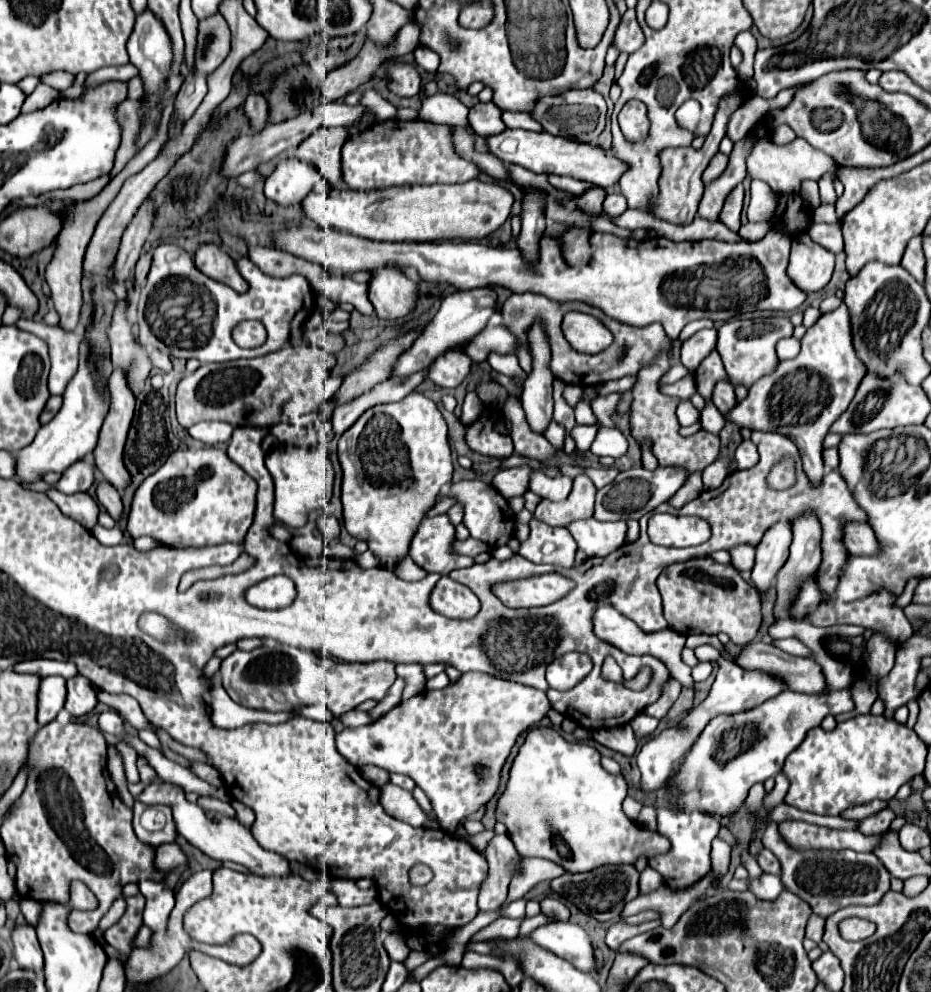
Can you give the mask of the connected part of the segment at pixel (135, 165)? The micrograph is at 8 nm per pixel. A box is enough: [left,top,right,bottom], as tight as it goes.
[45,95,176,330]

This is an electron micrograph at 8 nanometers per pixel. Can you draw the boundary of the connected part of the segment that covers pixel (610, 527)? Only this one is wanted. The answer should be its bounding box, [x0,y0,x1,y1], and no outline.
[567,518,627,558]

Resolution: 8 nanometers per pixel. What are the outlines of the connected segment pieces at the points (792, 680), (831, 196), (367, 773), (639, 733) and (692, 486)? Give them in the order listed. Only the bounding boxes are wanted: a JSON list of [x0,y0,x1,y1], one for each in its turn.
[[735,642,825,694],[819,174,837,204],[361,766,389,788],[631,713,658,738],[669,472,703,508]]

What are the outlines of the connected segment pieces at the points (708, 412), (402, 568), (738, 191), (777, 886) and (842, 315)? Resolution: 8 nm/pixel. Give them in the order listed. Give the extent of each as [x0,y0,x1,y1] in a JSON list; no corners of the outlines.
[[701,400,725,434],[393,556,425,582],[719,184,743,232],[747,874,783,900],[729,304,865,486]]

